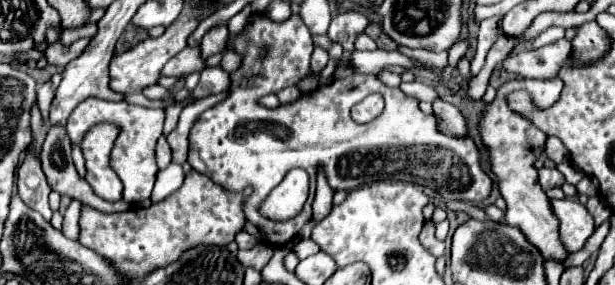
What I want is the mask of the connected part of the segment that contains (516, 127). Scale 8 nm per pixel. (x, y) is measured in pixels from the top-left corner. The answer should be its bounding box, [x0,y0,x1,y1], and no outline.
[479,78,569,262]

